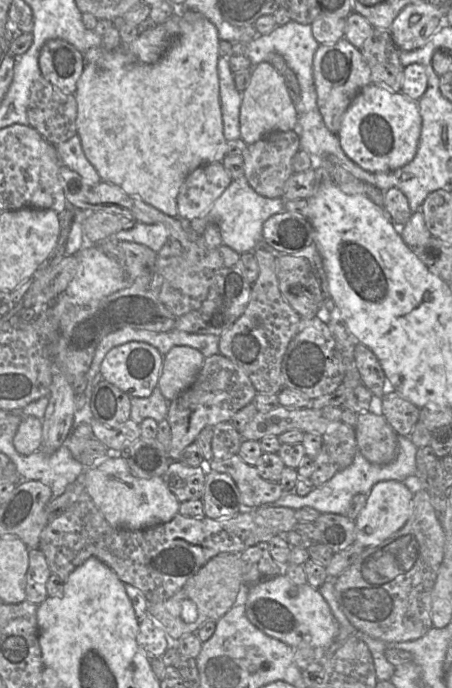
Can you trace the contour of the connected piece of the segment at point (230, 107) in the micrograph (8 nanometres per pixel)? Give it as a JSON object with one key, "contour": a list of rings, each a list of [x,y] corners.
{"contour":[[[228,57],[218,60],[219,98],[223,120],[223,134],[226,141],[241,138],[240,107],[242,93],[236,89],[234,74],[229,65]]]}

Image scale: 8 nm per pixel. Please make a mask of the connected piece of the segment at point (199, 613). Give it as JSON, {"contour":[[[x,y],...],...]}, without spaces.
{"contour":[[[221,553],[210,559],[171,598],[157,603],[148,603],[148,614],[173,639],[196,633],[207,621],[218,621],[235,604],[242,582],[241,554]]]}

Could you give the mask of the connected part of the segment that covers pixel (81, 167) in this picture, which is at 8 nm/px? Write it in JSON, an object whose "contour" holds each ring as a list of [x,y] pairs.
{"contour":[[[79,135],[56,146],[60,163],[76,171],[85,183],[100,183],[103,179],[86,158]]]}

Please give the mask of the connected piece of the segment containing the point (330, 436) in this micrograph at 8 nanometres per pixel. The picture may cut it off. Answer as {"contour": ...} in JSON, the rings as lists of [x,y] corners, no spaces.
{"contour":[[[342,422],[330,426],[322,435],[322,445],[314,459],[314,470],[310,477],[313,486],[325,484],[351,465],[357,451],[354,427]]]}

